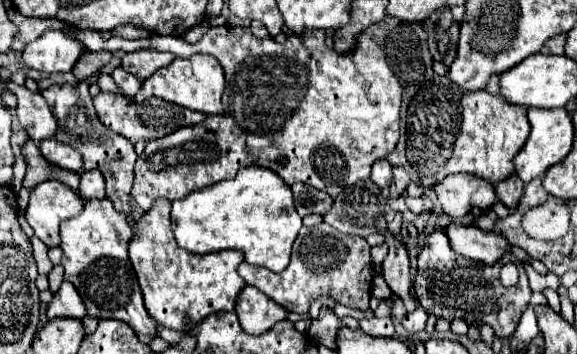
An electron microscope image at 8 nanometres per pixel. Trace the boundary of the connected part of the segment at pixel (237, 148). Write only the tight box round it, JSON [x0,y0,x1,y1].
[75,26,403,210]

